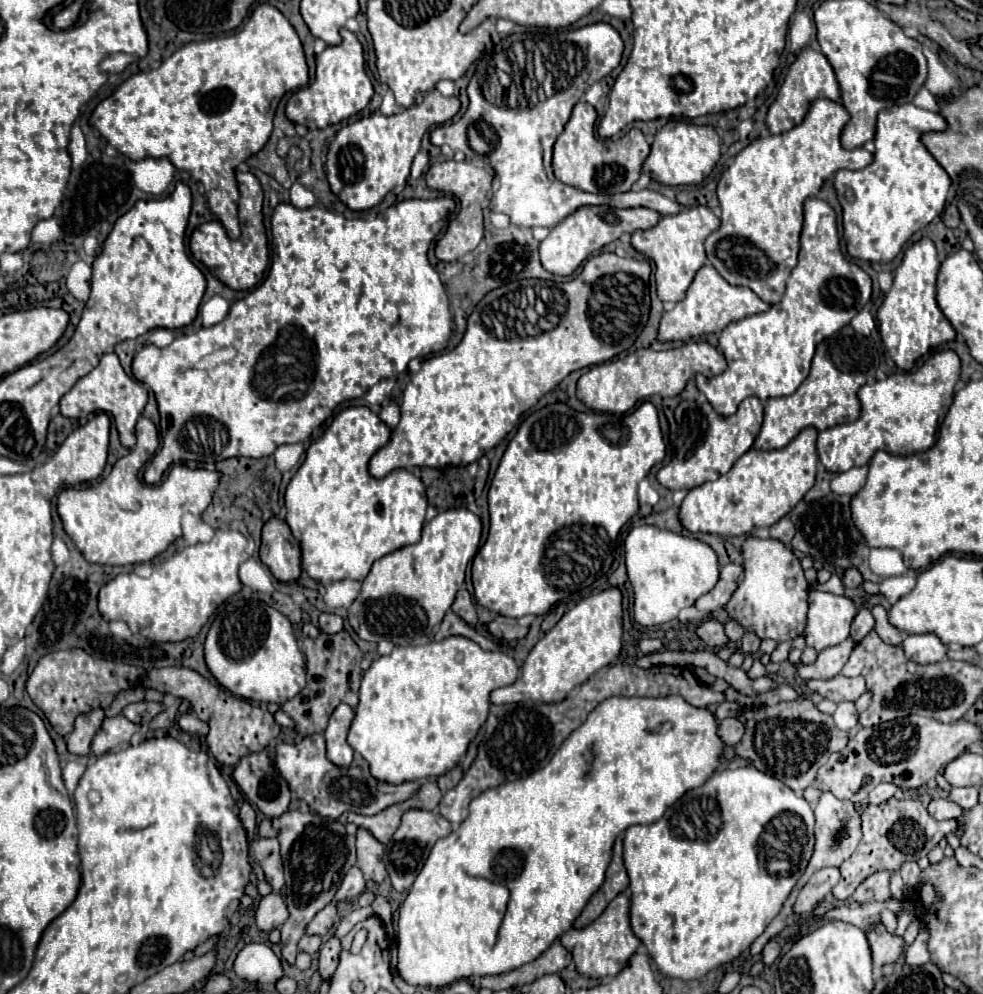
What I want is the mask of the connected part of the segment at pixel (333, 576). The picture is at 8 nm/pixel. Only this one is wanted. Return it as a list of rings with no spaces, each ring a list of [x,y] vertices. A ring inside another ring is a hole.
[[[353,406],[341,410],[325,434],[313,442],[307,450],[307,458],[291,478],[285,492],[287,524],[293,536],[301,542],[303,570],[321,584],[335,580],[363,580],[373,562],[421,540],[421,528],[425,522],[427,496],[423,482],[406,469],[394,470],[387,478],[373,478],[367,472],[369,458],[389,442],[391,428],[367,406]]]

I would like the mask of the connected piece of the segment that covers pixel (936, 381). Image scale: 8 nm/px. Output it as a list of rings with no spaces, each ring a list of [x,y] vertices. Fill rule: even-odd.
[[[943,350],[935,352],[917,372],[891,374],[887,380],[865,384],[859,390],[859,420],[819,432],[817,454],[825,470],[839,474],[855,466],[867,466],[877,450],[909,456],[931,448],[931,444],[935,444],[943,416],[951,406],[959,370],[957,354],[953,350]]]

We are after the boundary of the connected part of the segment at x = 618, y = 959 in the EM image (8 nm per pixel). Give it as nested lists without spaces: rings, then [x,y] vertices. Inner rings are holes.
[[[621,892],[617,898],[611,900],[601,918],[597,918],[593,924],[589,924],[583,930],[571,928],[561,936],[561,944],[573,954],[579,974],[589,978],[605,978],[605,976],[617,976],[627,966],[629,958],[637,952],[641,944],[639,938],[631,932],[629,906],[631,906],[629,894]]]

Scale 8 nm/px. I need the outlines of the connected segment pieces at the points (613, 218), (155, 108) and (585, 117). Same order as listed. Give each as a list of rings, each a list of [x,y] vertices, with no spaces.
[[[583,206],[571,216],[567,216],[561,224],[557,224],[549,236],[541,242],[539,254],[541,264],[545,270],[557,274],[557,276],[571,276],[583,260],[587,260],[593,252],[601,250],[605,244],[621,238],[621,234],[637,232],[653,228],[659,222],[659,212],[651,208],[611,208],[611,206]]]
[[[259,4],[253,14],[249,16],[247,24],[235,32],[235,34],[229,34],[229,36],[219,35],[213,37],[213,39],[205,39],[201,41],[189,42],[185,46],[181,46],[171,58],[167,58],[157,70],[149,70],[149,72],[139,72],[135,76],[131,76],[127,82],[123,82],[115,94],[107,100],[103,100],[99,106],[97,106],[97,114],[93,112],[91,114],[91,124],[97,126],[97,130],[125,156],[129,156],[131,160],[143,160],[147,156],[153,156],[153,158],[169,158],[173,162],[175,168],[179,170],[187,170],[195,180],[199,180],[203,186],[205,186],[205,196],[209,200],[209,208],[213,214],[219,216],[219,222],[225,226],[227,230],[227,236],[237,240],[241,236],[239,232],[239,218],[237,218],[237,202],[239,202],[239,190],[237,190],[237,180],[235,180],[235,174],[237,166],[241,162],[247,162],[251,156],[255,156],[269,140],[271,132],[273,132],[273,114],[277,110],[277,104],[279,100],[283,98],[285,92],[289,90],[295,90],[295,88],[301,88],[309,82],[309,68],[307,68],[307,60],[305,60],[305,54],[303,54],[303,46],[301,46],[301,40],[295,32],[295,28],[289,24],[289,20],[271,4]]]
[[[577,102],[573,114],[553,147],[552,168],[555,178],[571,188],[591,194],[621,194],[631,190],[641,174],[641,164],[649,154],[649,144],[641,130],[631,130],[619,140],[601,140],[595,136],[597,110],[587,102]]]

